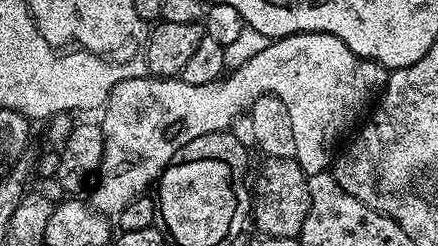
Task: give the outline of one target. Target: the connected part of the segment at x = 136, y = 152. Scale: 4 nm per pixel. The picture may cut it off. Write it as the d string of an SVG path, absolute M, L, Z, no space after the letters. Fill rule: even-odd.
M301 32L267 44L270 45L260 49L251 60L244 61L234 73L231 71L212 84L192 86L180 78L159 78L147 74L128 78L116 85L110 91L101 113L104 152L96 173L96 183L89 189L90 207L95 208L102 216L116 218L124 210L124 206L128 206L128 202L143 195L149 189L146 187L149 184L151 187L157 181L162 171L170 166L170 160L176 150L180 150L180 146L188 146L188 142L192 142L192 138L200 138L200 134L227 131L231 127L230 123L241 112L243 115L253 106L256 98L264 95L280 98L280 102L288 106L288 118L292 118L292 138L296 138L293 157L304 169L307 177L327 171L335 159L342 131L350 127L353 129L363 119L367 109L375 103L380 90L386 87L387 69L374 60L366 60L363 56L356 55L352 50L348 50L348 46L344 46L340 38L327 32Z

